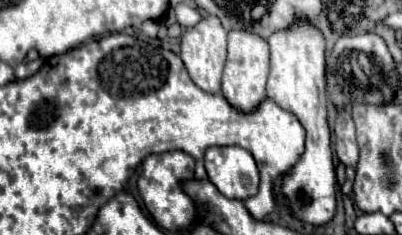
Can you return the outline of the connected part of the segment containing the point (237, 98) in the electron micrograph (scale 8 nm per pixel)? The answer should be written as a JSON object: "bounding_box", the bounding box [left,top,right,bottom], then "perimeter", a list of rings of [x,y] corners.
{"bounding_box":[223,31,269,113],"perimeter":[[[249,31],[229,33],[229,53],[223,71],[223,97],[241,113],[251,113],[265,99],[265,83],[269,75],[269,45],[265,39]]]}

